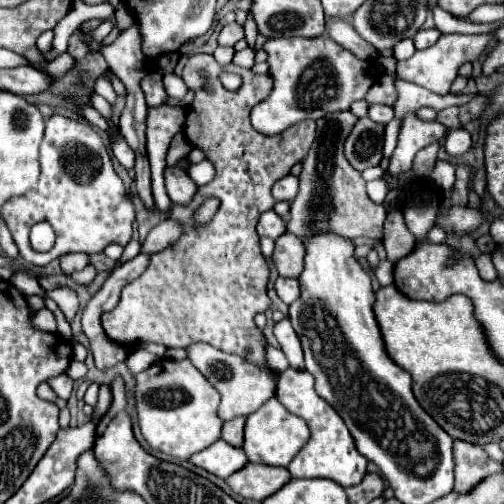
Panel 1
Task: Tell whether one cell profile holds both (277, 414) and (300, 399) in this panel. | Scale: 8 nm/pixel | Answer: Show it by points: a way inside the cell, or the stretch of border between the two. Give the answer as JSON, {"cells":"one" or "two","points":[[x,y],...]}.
{"cells":"two","points":[[275,396],[288,412],[303,418],[310,431],[308,443],[296,454],[296,457],[287,467]]}

